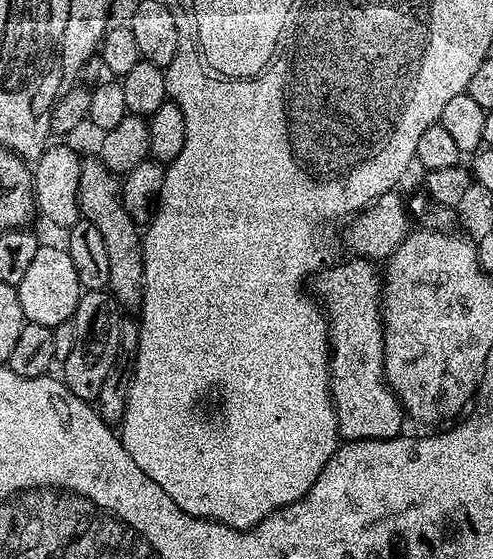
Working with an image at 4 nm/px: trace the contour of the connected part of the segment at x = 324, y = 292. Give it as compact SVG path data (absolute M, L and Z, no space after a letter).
M357 257L349 261L351 263L340 264L339 262L337 265L327 266L312 279L312 287L314 283L315 291L313 294L320 300L321 310L325 311L326 322L330 325L330 397L332 414L336 420L336 431L346 441L396 439L403 434L404 412L402 402L386 381L384 329L380 310L380 275L379 272L378 275L374 272L373 262Z

